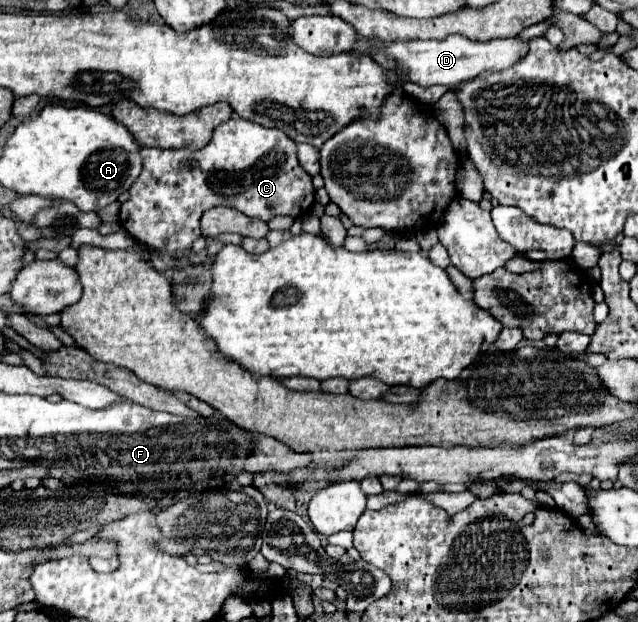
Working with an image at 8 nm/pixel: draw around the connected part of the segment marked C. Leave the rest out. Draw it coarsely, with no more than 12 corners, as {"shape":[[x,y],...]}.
{"shape":[[230,118],[202,150],[142,148],[120,206],[170,256],[230,206],[308,214],[312,176],[278,128]]}

